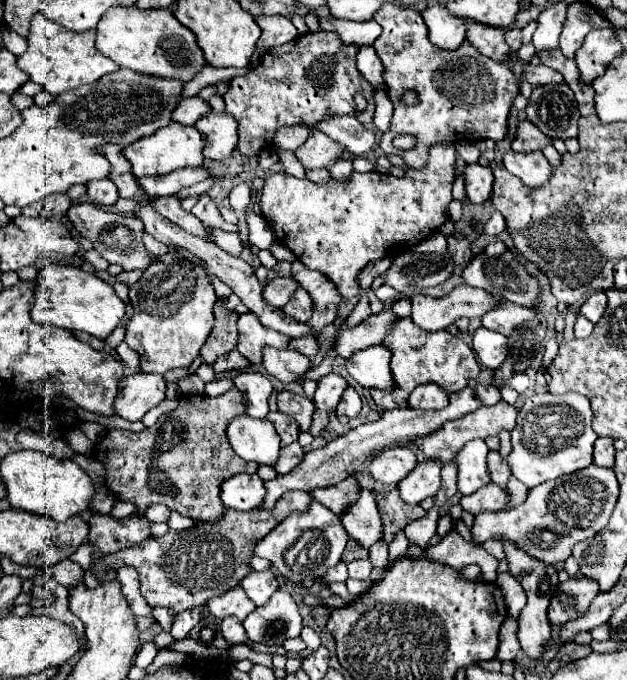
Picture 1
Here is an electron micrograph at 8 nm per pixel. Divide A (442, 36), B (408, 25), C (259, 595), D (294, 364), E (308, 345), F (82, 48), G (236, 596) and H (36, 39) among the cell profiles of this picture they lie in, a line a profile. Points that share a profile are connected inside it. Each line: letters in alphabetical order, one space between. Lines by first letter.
A
B
C
D
E
F H
G

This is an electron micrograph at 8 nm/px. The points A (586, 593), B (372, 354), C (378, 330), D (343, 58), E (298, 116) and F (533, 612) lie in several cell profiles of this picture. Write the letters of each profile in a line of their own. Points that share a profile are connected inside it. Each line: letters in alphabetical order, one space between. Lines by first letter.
A
B
C
D E
F

